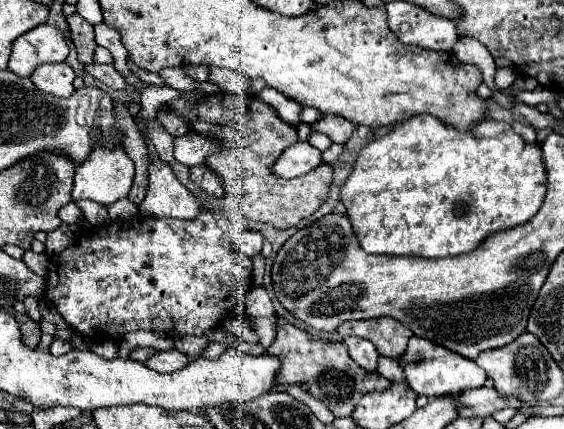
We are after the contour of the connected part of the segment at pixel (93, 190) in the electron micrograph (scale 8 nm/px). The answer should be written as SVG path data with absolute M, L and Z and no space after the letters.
M96 147L80 167L76 167L76 177L74 177L74 199L90 199L100 205L110 205L122 197L128 195L134 179L134 163L124 151L114 151L114 149L104 149Z

